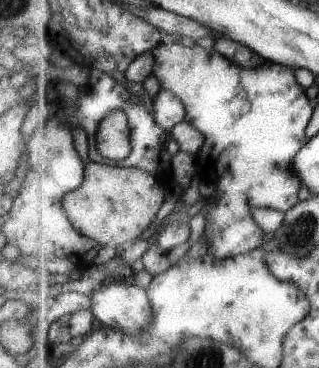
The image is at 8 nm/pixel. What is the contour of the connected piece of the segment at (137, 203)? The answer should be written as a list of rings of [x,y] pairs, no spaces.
[[[89,161],[84,184],[68,193],[64,206],[78,230],[104,246],[127,246],[152,226],[160,208],[166,202],[164,183],[154,174],[140,167],[122,167],[118,164],[100,164]]]

